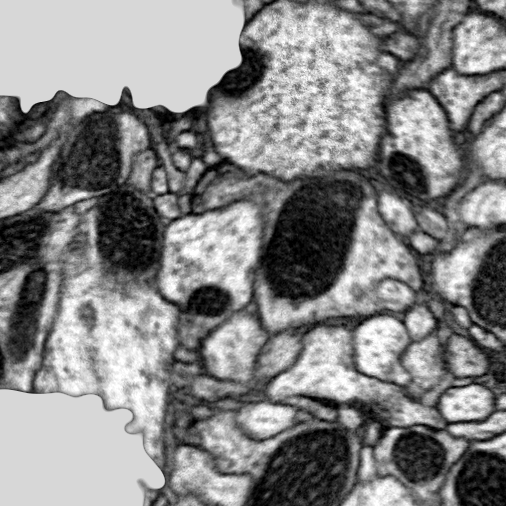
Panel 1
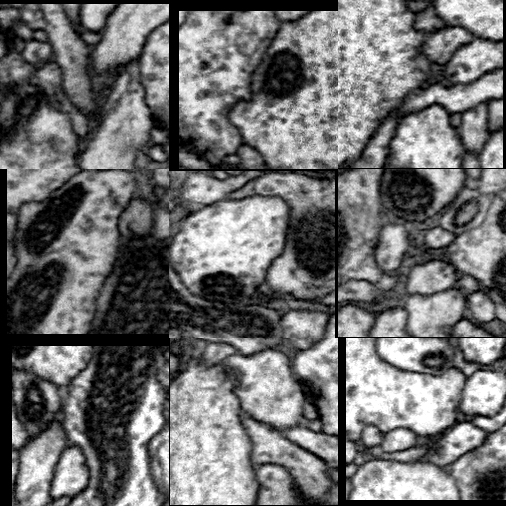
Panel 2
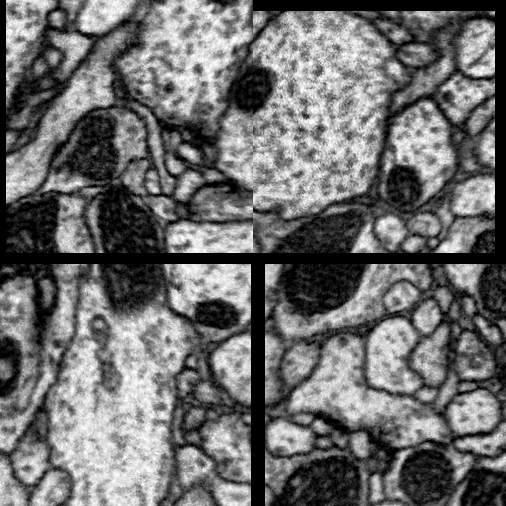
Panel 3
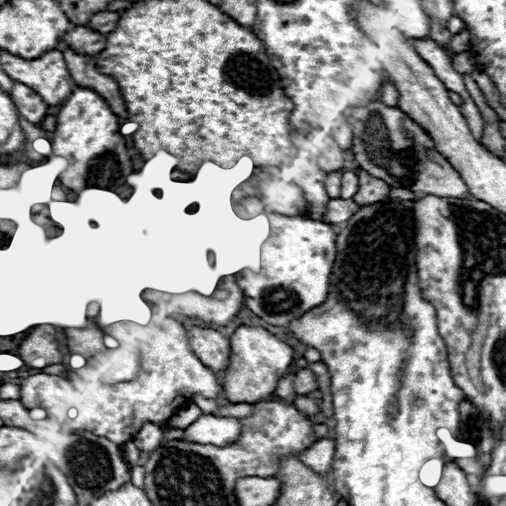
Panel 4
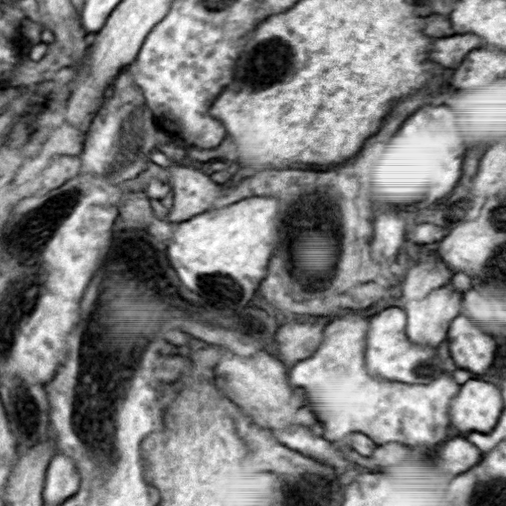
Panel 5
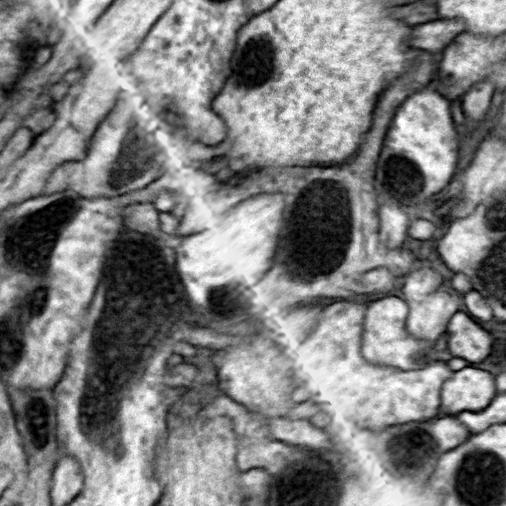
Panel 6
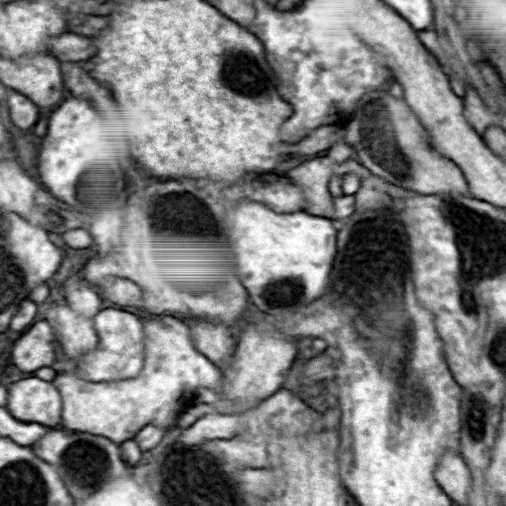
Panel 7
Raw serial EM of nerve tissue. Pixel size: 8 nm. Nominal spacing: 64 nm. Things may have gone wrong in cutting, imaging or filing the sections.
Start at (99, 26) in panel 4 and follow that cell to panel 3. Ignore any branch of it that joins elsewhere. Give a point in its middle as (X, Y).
(398, 34)

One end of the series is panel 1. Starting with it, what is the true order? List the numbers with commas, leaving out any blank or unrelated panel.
1, 3, 4, 7, 6, 5, 2

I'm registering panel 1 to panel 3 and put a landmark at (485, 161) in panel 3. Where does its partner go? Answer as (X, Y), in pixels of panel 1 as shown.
(493, 164)

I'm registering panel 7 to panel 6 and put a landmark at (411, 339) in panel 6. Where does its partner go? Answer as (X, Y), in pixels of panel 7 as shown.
(91, 349)

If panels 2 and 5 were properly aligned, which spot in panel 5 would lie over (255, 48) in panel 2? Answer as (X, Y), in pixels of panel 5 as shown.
(242, 35)

